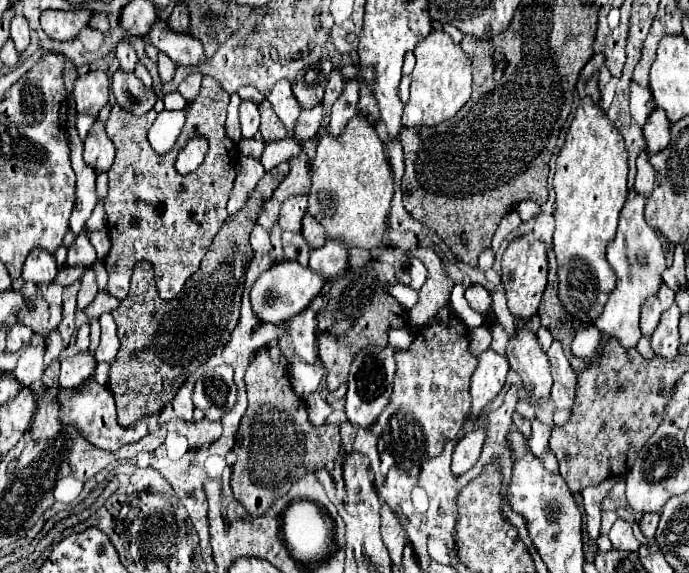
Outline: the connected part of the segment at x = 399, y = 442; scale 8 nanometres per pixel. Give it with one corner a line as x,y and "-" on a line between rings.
444,306
428,324
424,324
416,338
412,340
410,348
396,350
396,378
394,378
394,392
390,396
388,406
378,416
378,424
382,426
382,436
386,442
386,450
394,456
396,466
400,470
412,470
414,466
424,464
426,460
438,456
448,442
448,438
454,438
468,418
470,412
470,378
478,364
478,360
468,350
470,334
462,320
456,316
452,306

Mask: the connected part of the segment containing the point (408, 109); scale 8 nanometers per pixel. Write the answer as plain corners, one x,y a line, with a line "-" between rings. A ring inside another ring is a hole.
432,30
424,40
420,40
418,46
414,48
414,56
416,56
416,66
410,74
412,78
410,100
404,106
402,124
404,126
436,126
452,118
468,102
472,94
472,62
466,56
466,52
460,48
460,44
454,44
454,40
444,30

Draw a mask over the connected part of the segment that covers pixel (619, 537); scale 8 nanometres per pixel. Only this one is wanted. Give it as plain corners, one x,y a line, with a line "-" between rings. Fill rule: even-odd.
618,518
612,526
612,530
608,532
610,540
612,540
612,546
616,550
638,550
640,548
640,542
634,538
632,534
632,524

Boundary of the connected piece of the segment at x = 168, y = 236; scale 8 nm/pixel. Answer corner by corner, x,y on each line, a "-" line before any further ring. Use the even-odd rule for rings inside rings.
212,76
202,78
198,96
186,104
186,122
176,146
164,156
152,152
146,132
154,122
154,110
144,116
130,116
120,104
114,104
106,122
106,132
116,146
116,160
108,170
108,194
104,210
108,216
108,234
112,248
104,260
108,270
108,292
118,300
126,298
130,274
136,262
150,262
156,274
160,298
172,300
180,294
184,282
198,270
212,238
228,218
226,202
234,186
234,160
226,154
236,154
234,142
224,132
226,108
230,94
-
198,134
208,136
210,150
206,160
190,174
182,176
174,168
174,158
184,144

